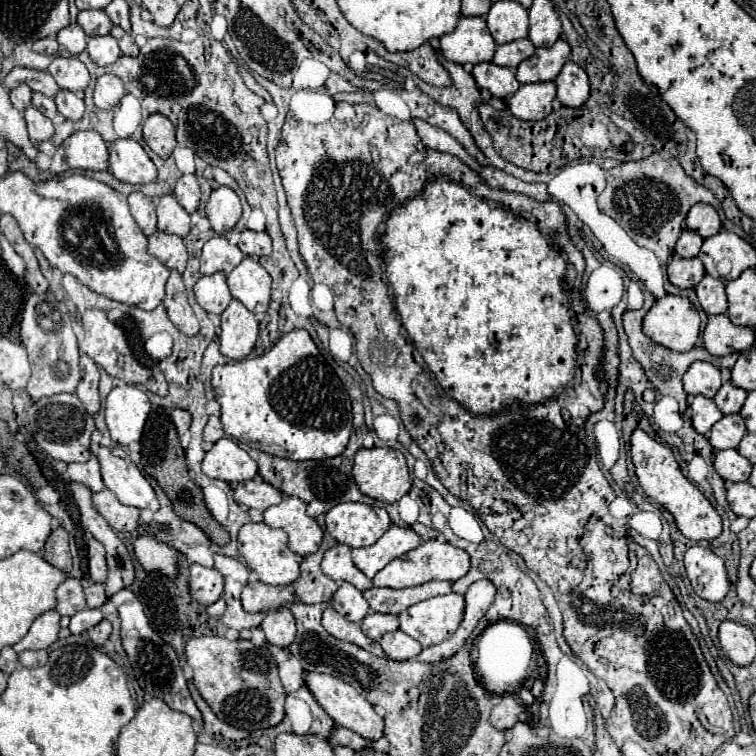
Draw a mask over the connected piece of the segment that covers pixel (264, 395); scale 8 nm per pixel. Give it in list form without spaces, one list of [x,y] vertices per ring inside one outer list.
[[[294,329],[256,359],[218,365],[212,371],[214,397],[222,407],[224,433],[236,441],[292,461],[338,457],[352,433],[350,397],[312,337]]]

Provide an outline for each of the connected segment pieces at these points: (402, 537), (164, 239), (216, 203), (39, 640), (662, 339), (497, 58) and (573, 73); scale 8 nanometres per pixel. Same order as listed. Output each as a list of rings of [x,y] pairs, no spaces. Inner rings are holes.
[[[392,525],[374,545],[352,549],[352,561],[368,579],[374,579],[390,561],[416,549],[420,543],[422,539],[412,529]]]
[[[156,231],[154,235],[148,237],[148,251],[154,257],[158,257],[168,269],[176,269],[176,271],[184,273],[188,251],[186,251],[182,237]]]
[[[216,187],[206,203],[206,217],[216,233],[228,233],[240,219],[242,205],[230,187]]]
[[[46,611],[42,613],[30,627],[24,639],[20,639],[12,649],[16,653],[22,653],[26,649],[48,649],[56,639],[58,639],[58,621],[60,613],[58,611]]]
[[[666,295],[652,305],[642,329],[654,343],[684,353],[700,335],[700,315],[688,299]]]
[[[518,39],[518,41],[506,43],[506,45],[498,45],[492,63],[508,67],[508,69],[516,69],[524,59],[532,57],[534,51],[536,51],[536,47],[530,39]]]
[[[566,61],[566,65],[562,67],[560,75],[554,79],[556,81],[556,97],[560,99],[562,105],[566,107],[582,107],[588,97],[590,97],[590,81],[586,71],[574,63],[574,61]]]

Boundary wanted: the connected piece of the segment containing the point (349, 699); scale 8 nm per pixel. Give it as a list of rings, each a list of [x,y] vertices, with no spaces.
[[[308,673],[306,675],[306,685],[316,697],[316,701],[322,705],[322,709],[334,719],[334,723],[348,727],[350,731],[356,731],[360,737],[372,741],[378,741],[384,735],[384,719],[374,711],[370,701],[366,701],[352,685],[324,673]]]

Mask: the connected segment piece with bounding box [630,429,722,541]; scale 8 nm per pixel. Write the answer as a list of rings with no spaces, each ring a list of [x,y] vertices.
[[[636,429],[630,437],[630,457],[636,467],[636,477],[638,483],[642,485],[644,493],[664,505],[672,515],[682,531],[684,537],[692,541],[712,541],[722,533],[722,519],[718,511],[710,505],[710,501],[700,493],[700,489],[686,479],[686,475],[680,471],[674,453],[668,445],[662,445],[654,441],[650,435],[646,435],[642,429]]]

